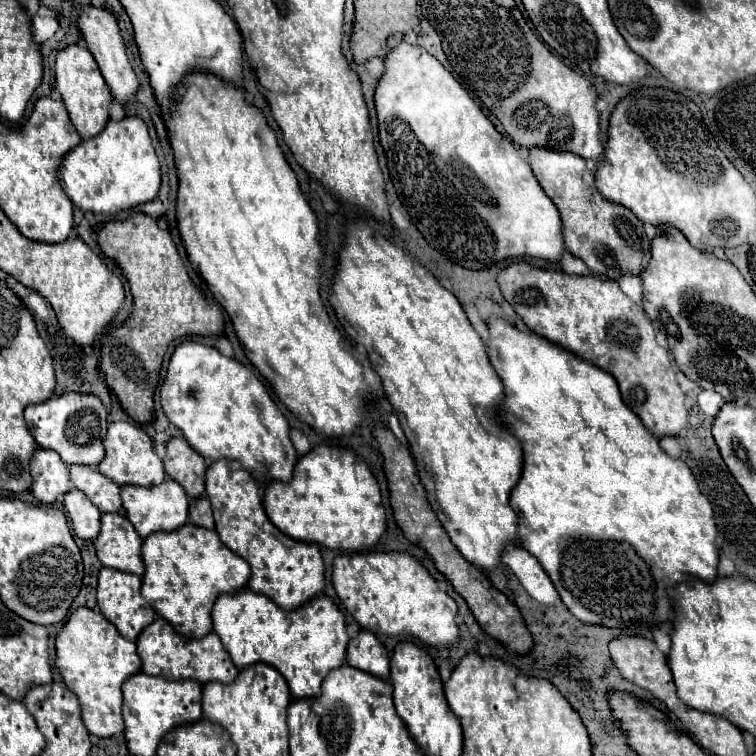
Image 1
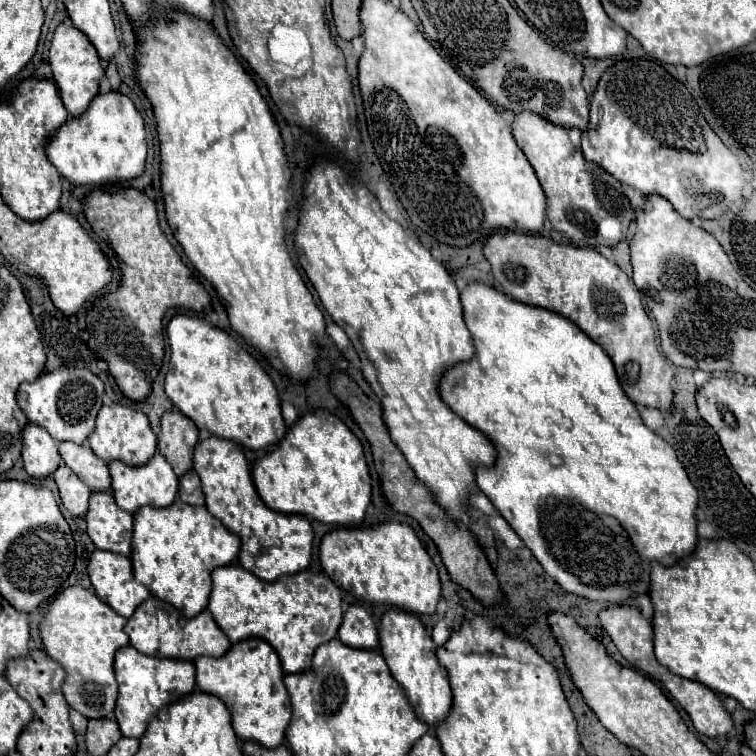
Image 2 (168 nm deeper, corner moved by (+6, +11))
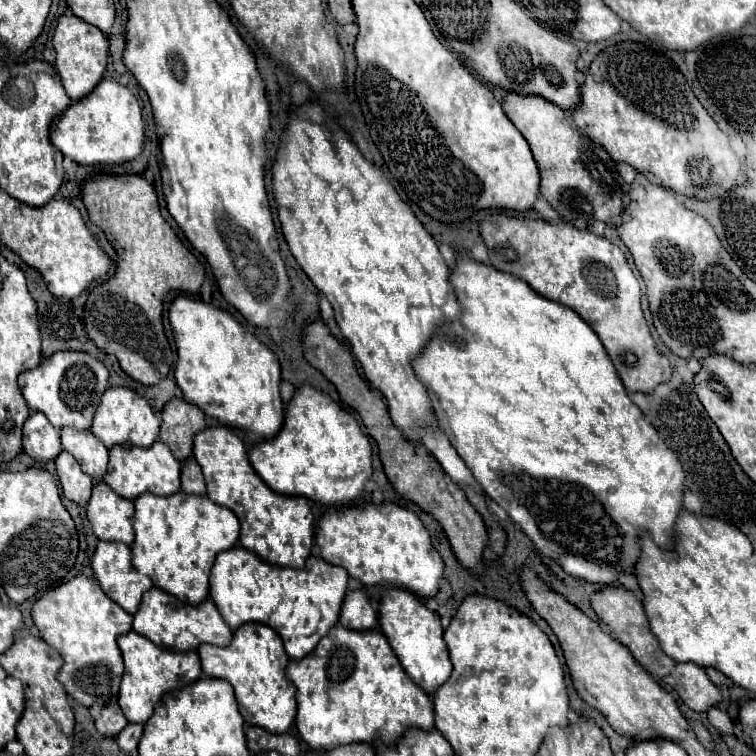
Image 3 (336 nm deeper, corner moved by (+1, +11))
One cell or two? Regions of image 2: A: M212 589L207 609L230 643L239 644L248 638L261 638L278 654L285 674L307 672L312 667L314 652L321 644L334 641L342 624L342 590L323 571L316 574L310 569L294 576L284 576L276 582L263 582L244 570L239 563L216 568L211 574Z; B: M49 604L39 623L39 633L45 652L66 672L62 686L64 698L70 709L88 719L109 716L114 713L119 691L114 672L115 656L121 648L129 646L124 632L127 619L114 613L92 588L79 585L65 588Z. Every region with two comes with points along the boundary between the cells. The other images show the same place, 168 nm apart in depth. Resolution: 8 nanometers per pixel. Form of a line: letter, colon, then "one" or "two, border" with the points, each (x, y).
A: one
B: one

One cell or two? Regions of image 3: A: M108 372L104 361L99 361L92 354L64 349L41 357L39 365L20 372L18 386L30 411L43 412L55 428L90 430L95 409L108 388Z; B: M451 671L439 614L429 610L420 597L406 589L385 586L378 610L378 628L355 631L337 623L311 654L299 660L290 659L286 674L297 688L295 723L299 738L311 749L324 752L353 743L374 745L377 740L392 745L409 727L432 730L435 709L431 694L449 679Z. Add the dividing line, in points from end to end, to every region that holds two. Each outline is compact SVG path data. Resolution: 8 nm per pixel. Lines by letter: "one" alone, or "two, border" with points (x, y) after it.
A: one
B: two, border (377, 628), (386, 637), (388, 644), (404, 671), (430, 694)

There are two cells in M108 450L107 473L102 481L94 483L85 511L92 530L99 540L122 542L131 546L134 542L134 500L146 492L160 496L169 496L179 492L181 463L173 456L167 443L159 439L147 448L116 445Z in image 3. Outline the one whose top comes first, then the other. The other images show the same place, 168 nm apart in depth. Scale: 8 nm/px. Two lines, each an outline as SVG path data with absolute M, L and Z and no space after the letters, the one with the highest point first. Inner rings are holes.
M157 439L152 446L147 448L135 445L116 445L108 450L109 463L102 481L105 481L119 496L134 501L146 492L169 496L180 491L181 463L173 456L167 443Z
M105 481L94 483L85 511L99 540L133 544L134 501L119 496Z

